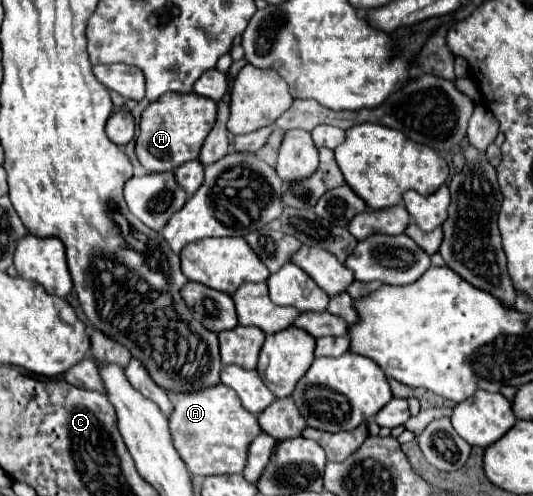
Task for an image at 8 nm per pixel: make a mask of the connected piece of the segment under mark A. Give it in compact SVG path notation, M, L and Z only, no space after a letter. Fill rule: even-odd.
M217 384L197 392L167 392L167 396L173 404L169 432L189 474L241 474L247 462L247 446L261 432L261 428L257 424L257 416L245 412L237 394L231 388Z

